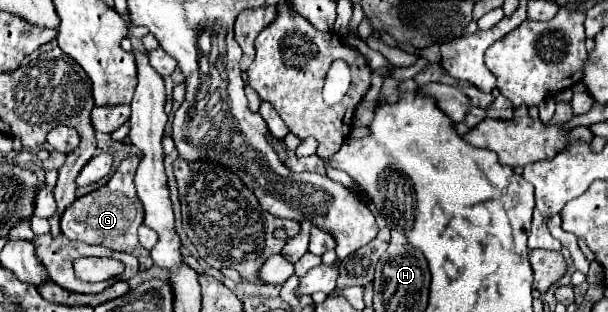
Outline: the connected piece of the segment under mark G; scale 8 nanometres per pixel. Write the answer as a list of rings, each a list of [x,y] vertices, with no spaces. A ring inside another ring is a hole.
[[[128,156],[118,170],[114,172],[114,176],[110,178],[108,184],[104,184],[102,188],[94,190],[88,196],[78,198],[64,214],[62,214],[62,234],[70,240],[80,240],[86,244],[100,244],[106,246],[110,250],[116,252],[126,252],[126,254],[134,254],[142,266],[150,268],[152,266],[152,258],[150,252],[144,250],[136,238],[136,230],[144,220],[144,210],[140,200],[136,198],[136,188],[134,188],[134,172],[136,172],[136,164],[140,162],[138,156]],[[132,206],[136,210],[134,218],[132,218]]]

